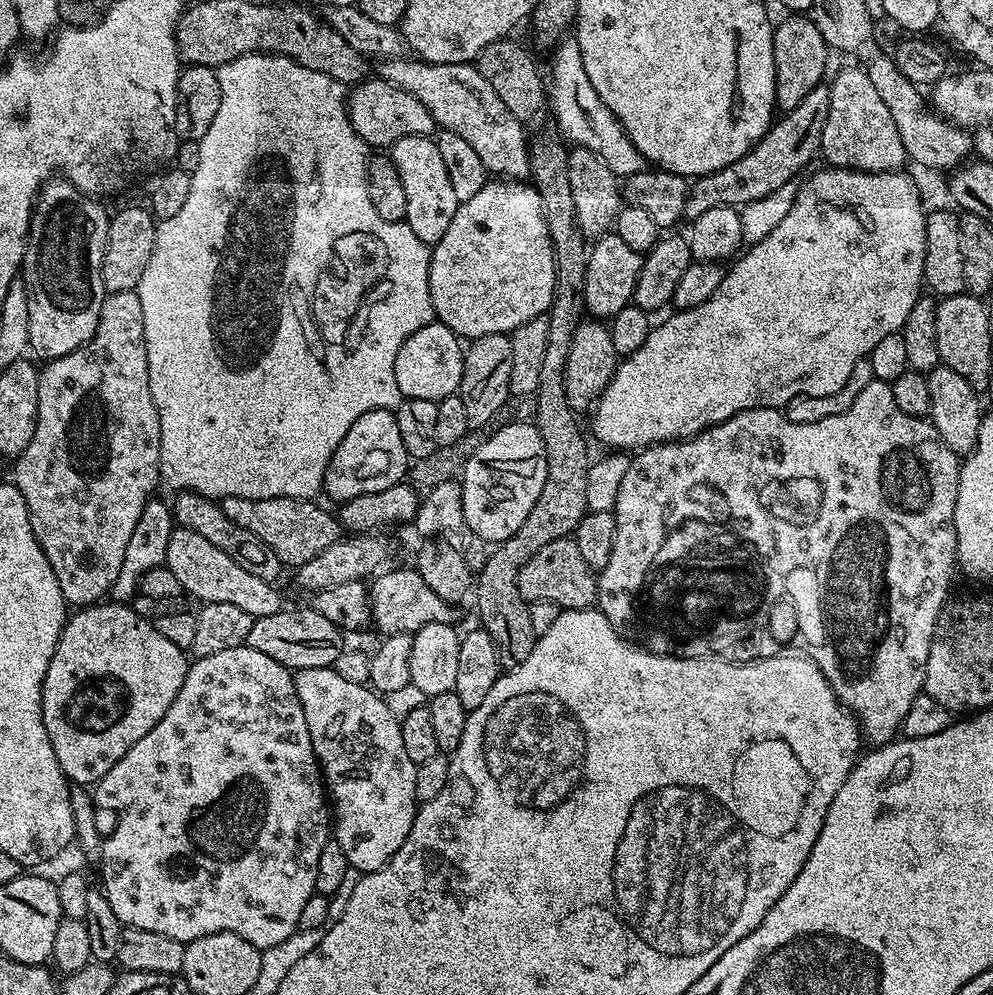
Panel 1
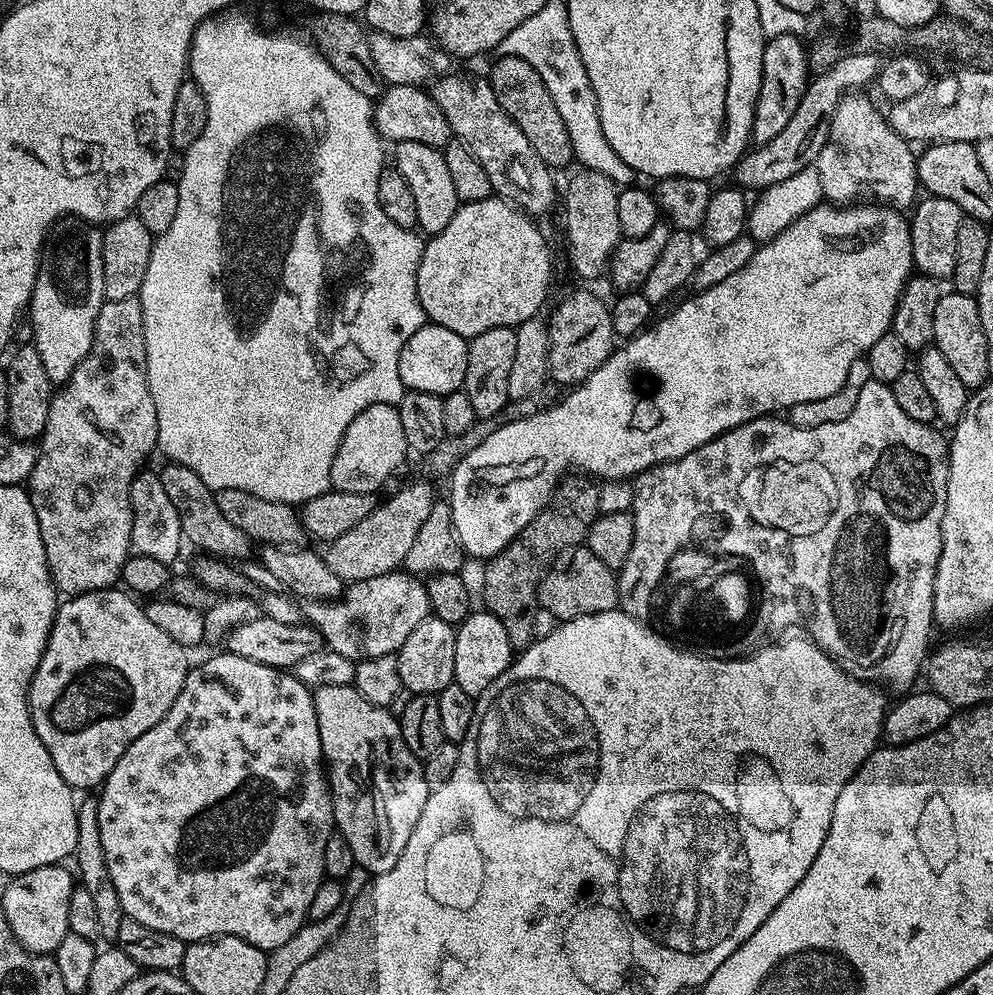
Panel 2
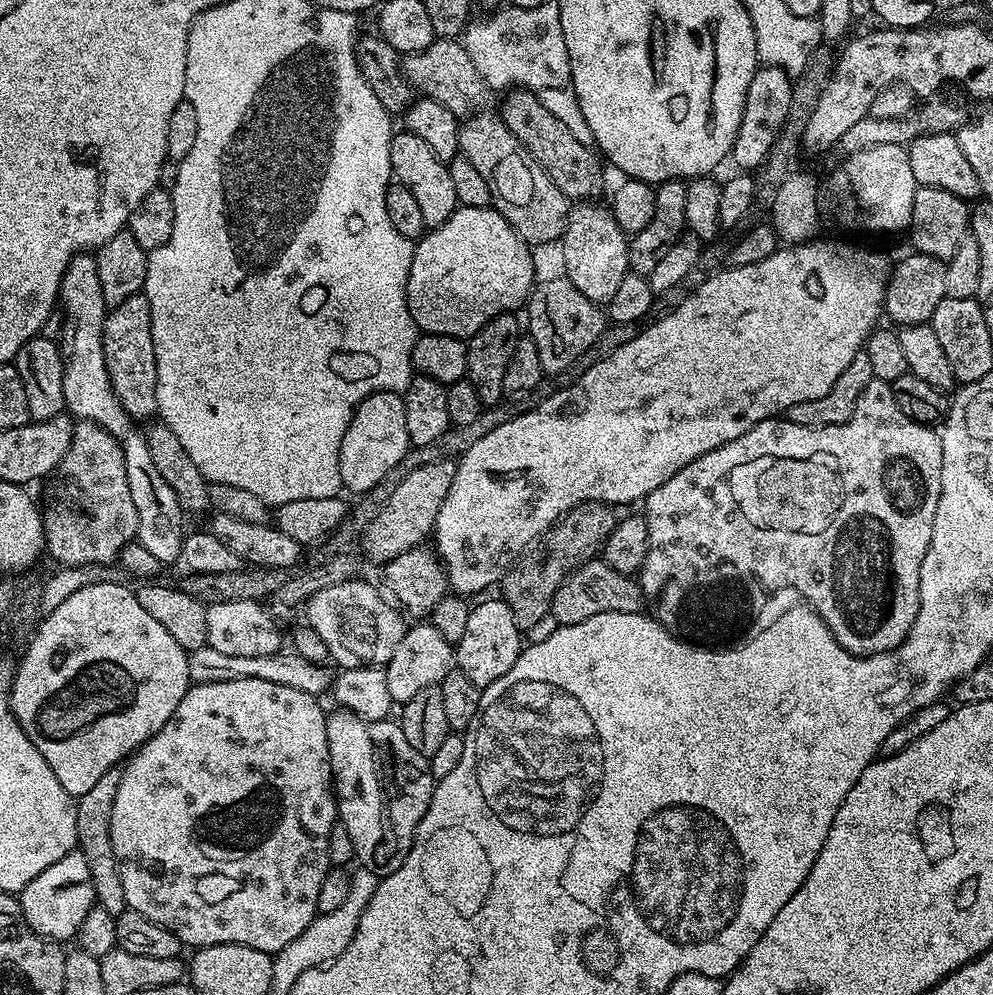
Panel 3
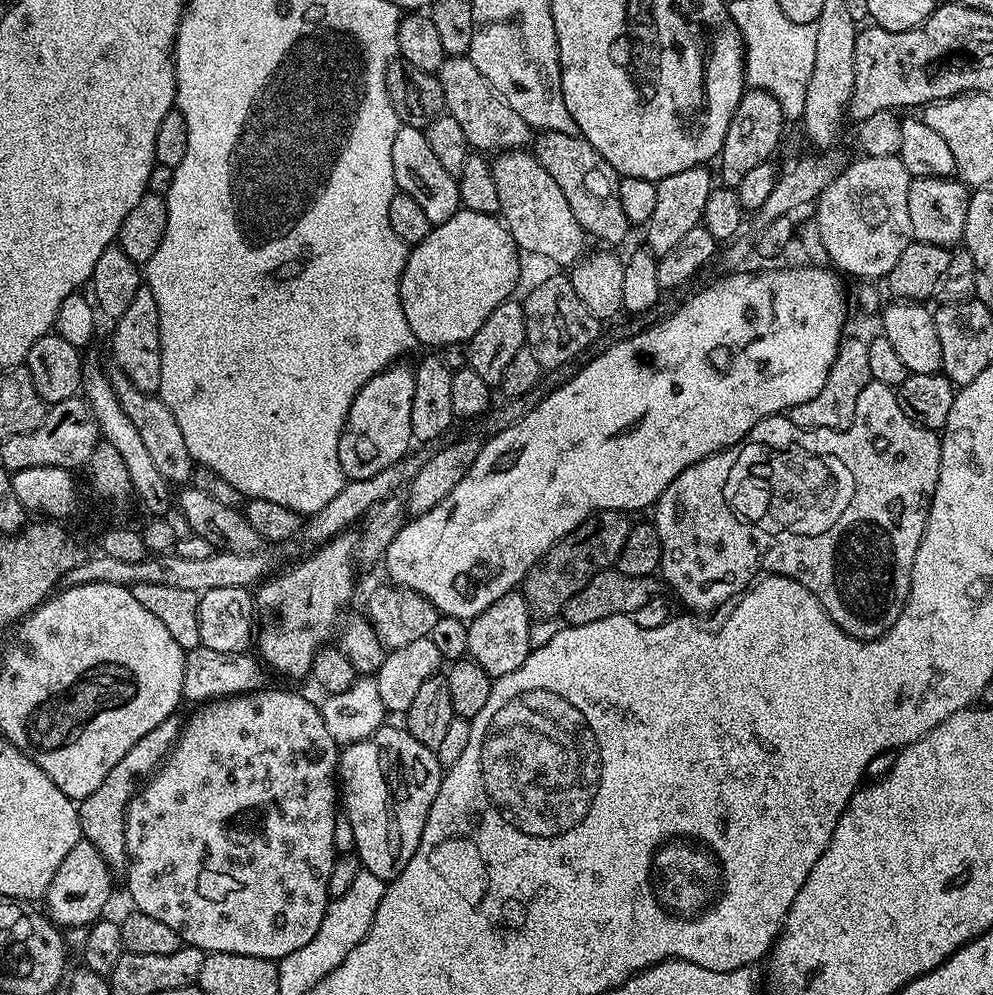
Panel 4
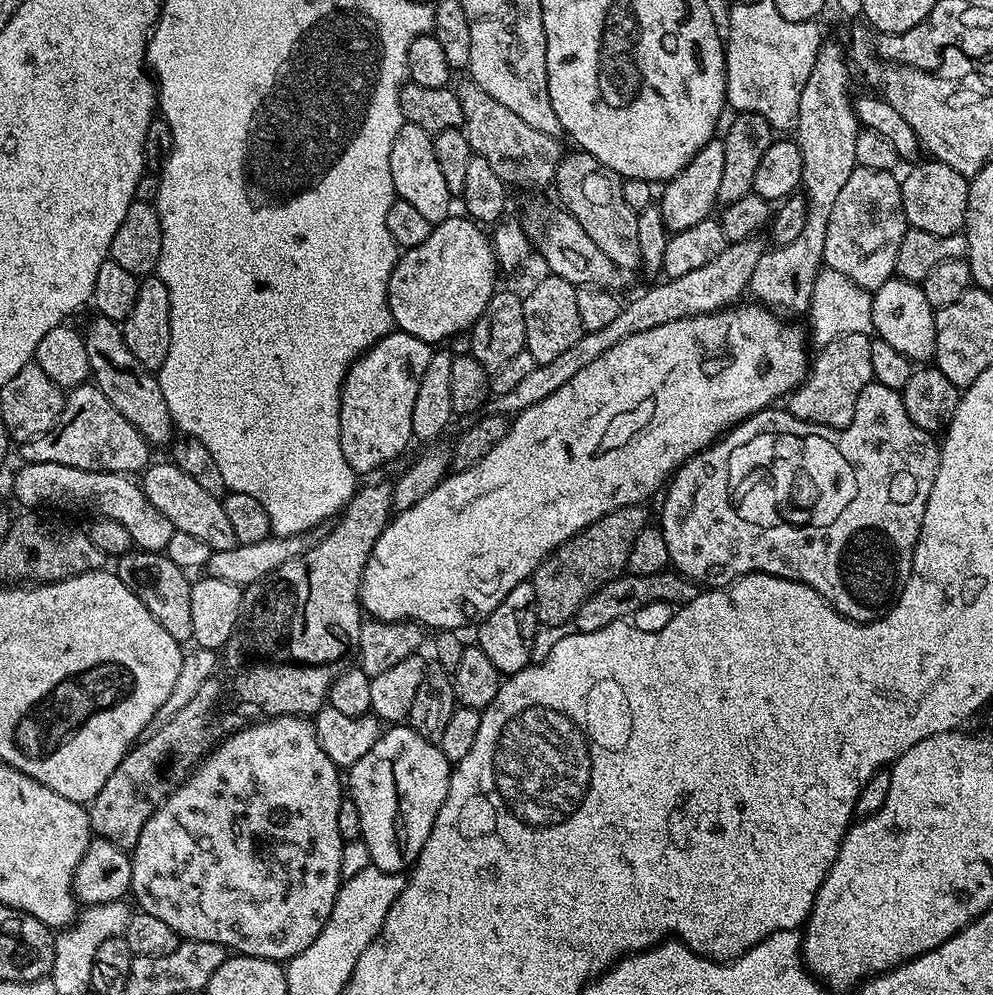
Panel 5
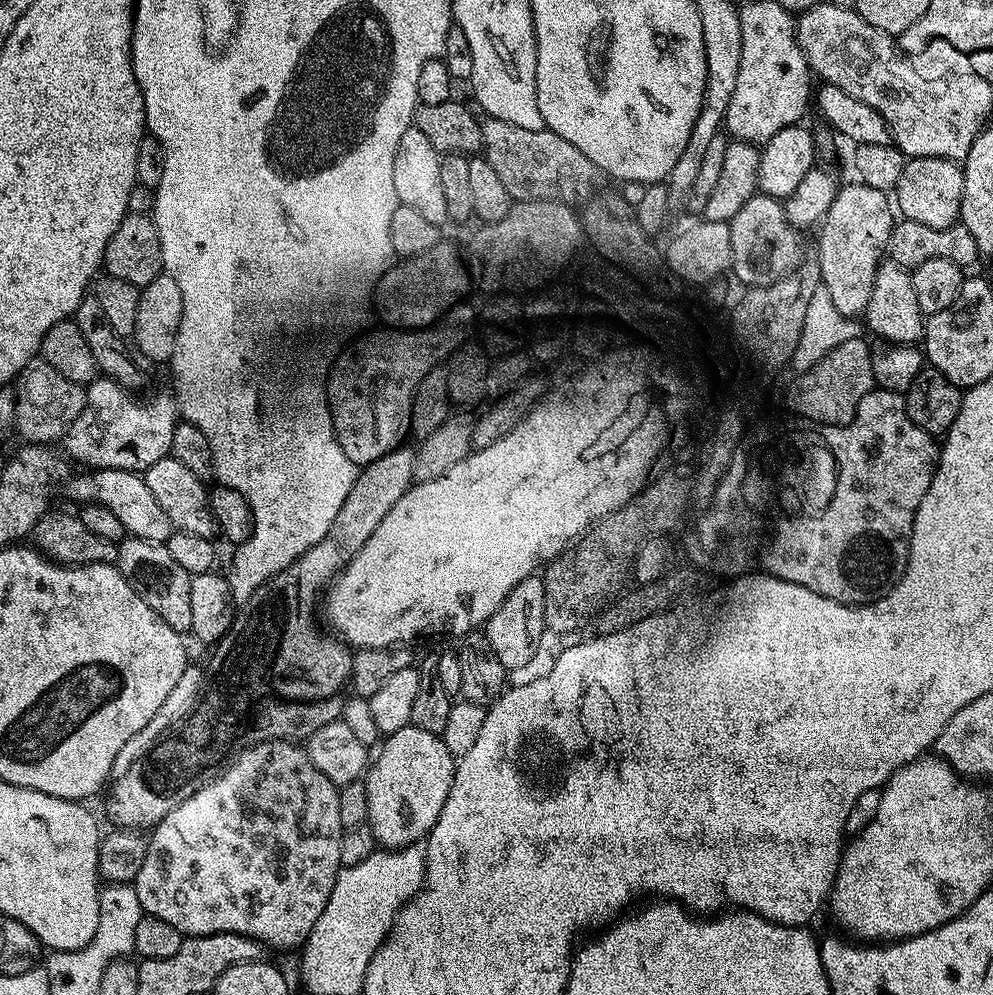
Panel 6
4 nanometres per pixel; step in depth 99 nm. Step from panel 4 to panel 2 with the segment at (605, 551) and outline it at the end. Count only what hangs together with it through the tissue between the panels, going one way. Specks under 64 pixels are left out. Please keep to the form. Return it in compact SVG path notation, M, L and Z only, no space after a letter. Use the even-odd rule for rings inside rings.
M588 478L572 479L561 480L548 505L497 556L487 561L483 607L502 622L513 649L523 650L534 639L532 623L542 578L567 548L581 547L587 541L588 531L594 526L596 517L601 515L600 492L592 485L595 483Z

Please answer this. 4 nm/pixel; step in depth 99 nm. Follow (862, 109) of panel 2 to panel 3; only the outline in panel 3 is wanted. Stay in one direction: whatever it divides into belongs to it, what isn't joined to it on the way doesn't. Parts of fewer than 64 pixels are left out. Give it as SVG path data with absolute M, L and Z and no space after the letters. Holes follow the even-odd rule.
M902 144L870 146L866 150L845 155L842 160L828 176L828 189L822 192L823 207L840 208L836 212L837 218L852 228L865 228L868 232L900 232L903 228L905 231L912 223L914 194L918 187L914 170L910 170L907 147Z

